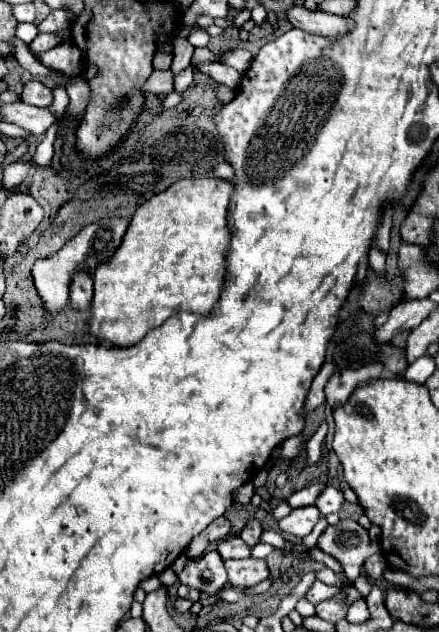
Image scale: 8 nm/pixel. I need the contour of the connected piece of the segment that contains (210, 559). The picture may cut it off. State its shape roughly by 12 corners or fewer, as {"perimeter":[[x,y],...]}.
{"perimeter":[[215,548],[185,566],[181,584],[213,596],[227,586]]}

